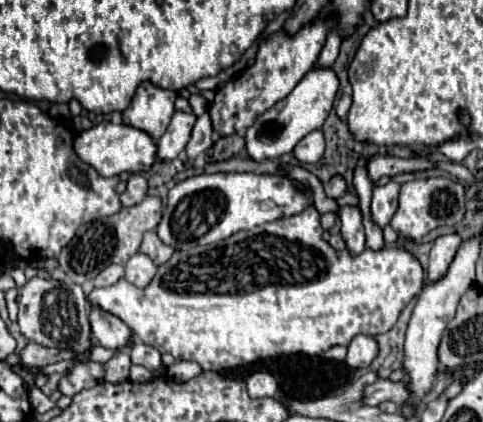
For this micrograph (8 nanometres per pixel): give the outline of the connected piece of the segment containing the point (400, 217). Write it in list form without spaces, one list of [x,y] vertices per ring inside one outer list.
[[[448,176],[420,178],[420,180],[410,180],[410,182],[402,184],[400,206],[398,206],[398,212],[394,214],[390,226],[396,232],[400,232],[402,236],[420,240],[434,228],[460,224],[464,214],[466,214],[466,190],[458,180],[452,180]]]

